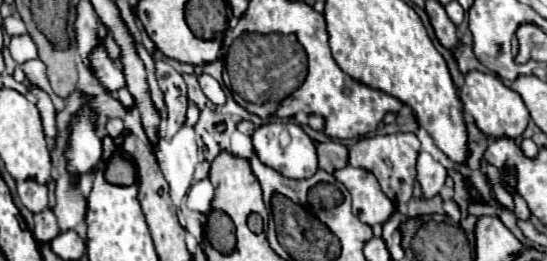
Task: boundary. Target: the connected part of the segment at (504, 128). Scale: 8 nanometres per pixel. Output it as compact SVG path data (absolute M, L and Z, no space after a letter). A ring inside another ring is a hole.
M470 71L466 75L466 83L460 89L460 101L464 103L466 113L474 119L476 127L486 135L486 137L508 137L508 139L520 139L522 133L526 131L526 125L530 121L528 109L522 101L522 97L506 87L496 75L492 73L482 73L482 71Z

